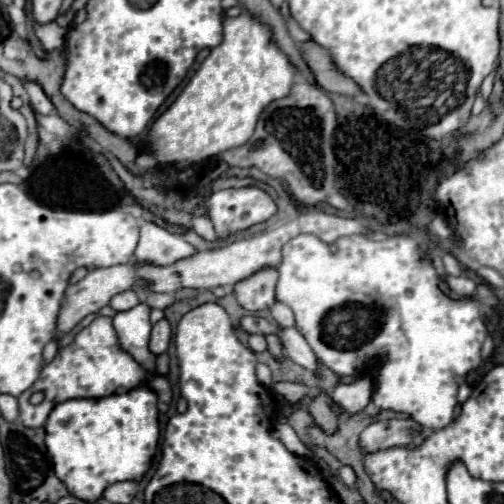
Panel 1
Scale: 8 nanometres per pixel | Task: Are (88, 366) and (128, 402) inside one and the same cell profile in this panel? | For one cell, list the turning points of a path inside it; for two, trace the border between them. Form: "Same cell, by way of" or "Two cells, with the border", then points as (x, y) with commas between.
Two cells, with the border (56, 406), (56, 404), (61, 404), (71, 399), (105, 398), (115, 393), (139, 388), (143, 383), (148, 382)

